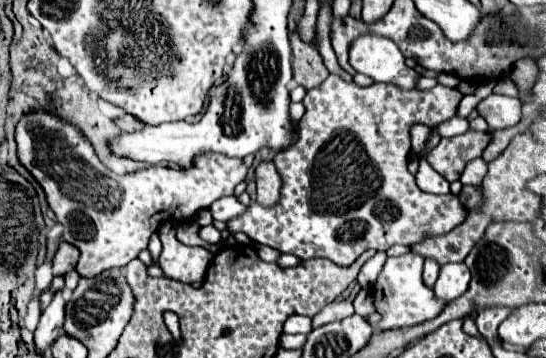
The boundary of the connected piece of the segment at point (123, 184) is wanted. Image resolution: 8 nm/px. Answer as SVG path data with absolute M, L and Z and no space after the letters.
M35 111L25 115L17 125L17 149L19 161L33 173L33 177L41 183L47 193L47 203L53 209L57 221L65 225L63 239L79 247L81 257L77 263L77 271L81 277L95 277L99 271L107 267L123 267L131 259L135 259L143 249L147 249L149 237L157 231L161 221L175 219L179 223L191 221L199 209L209 209L213 201L223 195L233 195L237 183L241 183L247 175L247 167L241 159L233 159L227 155L207 153L201 155L191 169L169 169L165 165L151 165L133 173L131 181L123 181L115 173L111 173L97 159L89 141L81 135L75 125L61 121L55 115L47 115L47 111Z

